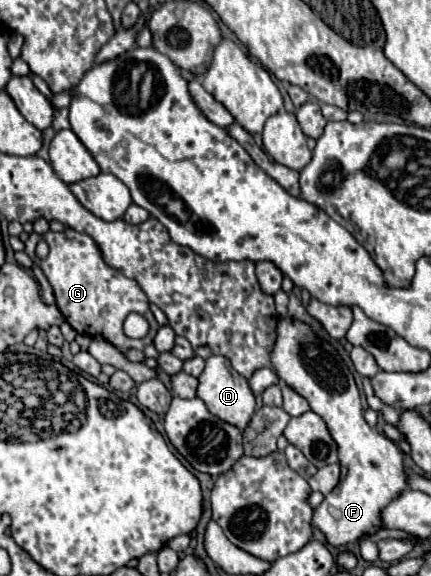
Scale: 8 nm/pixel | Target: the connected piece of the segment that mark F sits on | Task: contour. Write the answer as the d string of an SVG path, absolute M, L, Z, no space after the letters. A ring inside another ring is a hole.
M292 318L278 322L278 340L272 350L272 370L308 400L310 408L322 416L334 442L338 444L338 460L342 468L340 482L314 510L312 526L320 528L332 546L344 546L366 534L374 534L382 528L382 510L408 486L402 450L390 438L378 434L378 430L366 424L360 392L356 390L350 370L338 352L330 344L322 344L306 324Z

